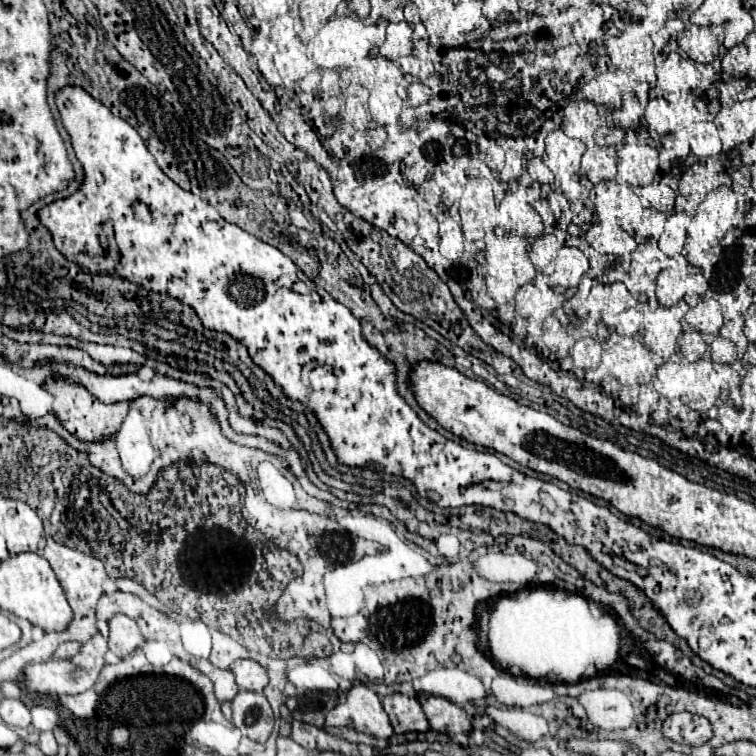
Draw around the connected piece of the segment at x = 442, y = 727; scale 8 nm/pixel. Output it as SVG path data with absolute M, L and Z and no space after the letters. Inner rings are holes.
M428 696L426 700L422 700L422 708L430 722L430 728L436 732L454 736L454 734L468 734L472 730L470 718L464 712L464 708L456 706L448 698Z

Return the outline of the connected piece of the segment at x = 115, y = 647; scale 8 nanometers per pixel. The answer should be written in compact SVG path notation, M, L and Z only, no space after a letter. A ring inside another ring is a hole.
M116 614L110 620L108 648L112 650L112 654L116 654L118 658L126 658L142 644L144 644L144 636L140 634L140 630L132 618L128 618L124 614Z

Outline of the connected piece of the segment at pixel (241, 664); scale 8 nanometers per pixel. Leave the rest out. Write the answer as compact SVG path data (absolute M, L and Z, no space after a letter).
M238 660L230 666L230 670L236 676L236 684L240 690L252 690L252 692L262 692L264 686L268 684L268 674L264 666L260 666L254 660Z

